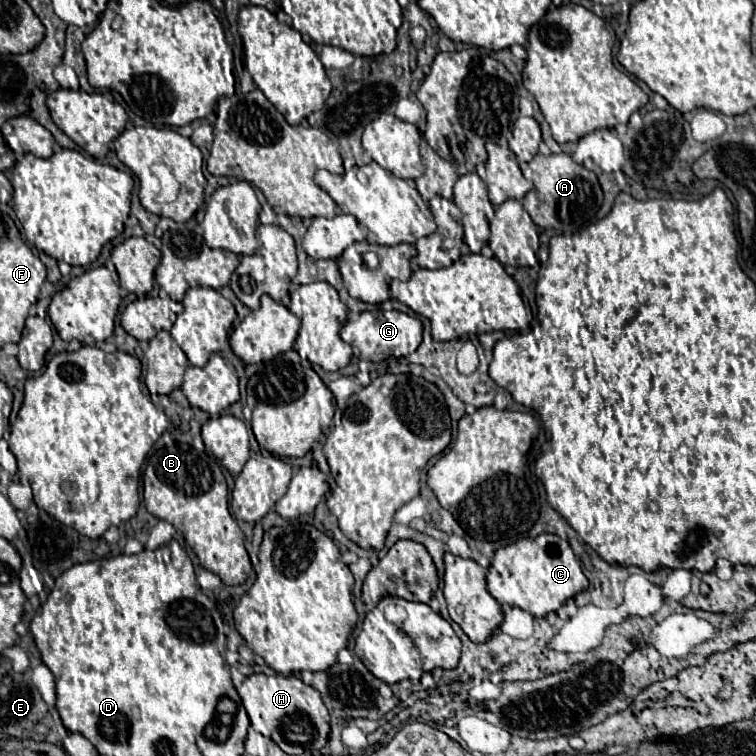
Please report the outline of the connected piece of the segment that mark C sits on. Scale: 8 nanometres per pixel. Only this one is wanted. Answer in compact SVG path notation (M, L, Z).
M541 533L535 539L523 537L507 547L495 551L491 567L487 571L487 589L501 603L519 607L533 617L545 617L557 611L567 599L589 587L587 577L581 571L581 563L575 559L567 541L553 533Z

